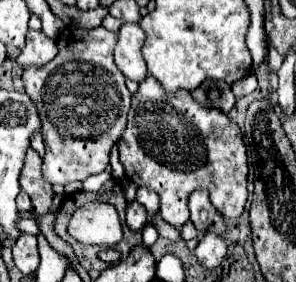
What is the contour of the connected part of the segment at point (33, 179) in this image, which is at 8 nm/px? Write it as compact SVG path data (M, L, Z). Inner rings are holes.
M28 148L24 168L20 172L20 188L32 198L32 212L36 216L50 210L50 202L54 196L52 186L42 178L40 166L42 166L42 158L34 148Z

